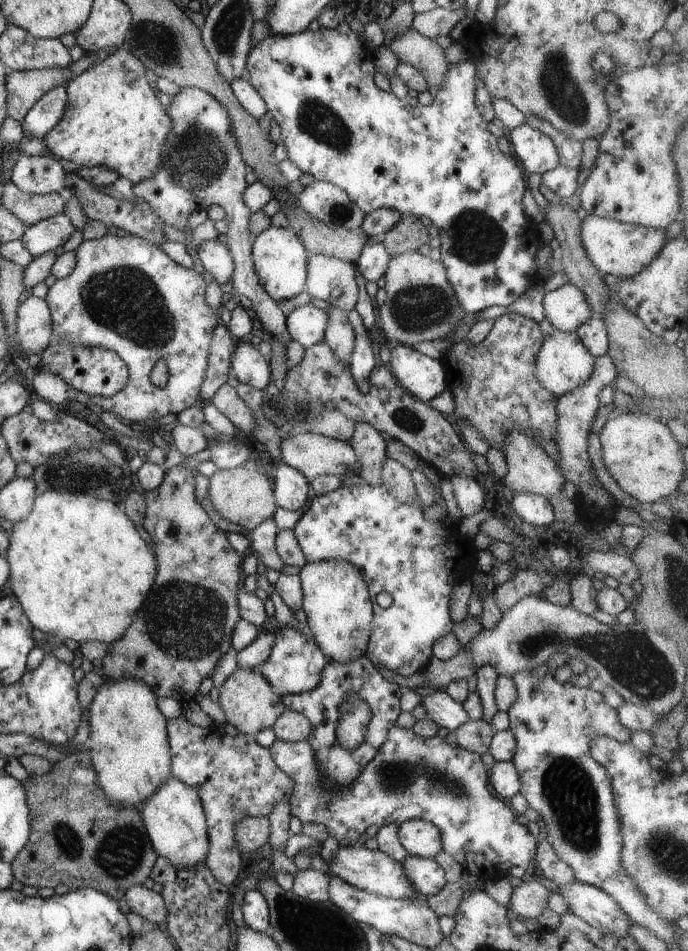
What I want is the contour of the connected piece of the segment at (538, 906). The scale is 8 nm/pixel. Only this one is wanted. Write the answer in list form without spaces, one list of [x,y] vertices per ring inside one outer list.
[[[538,881],[524,882],[513,888],[507,908],[526,918],[537,918],[547,907],[548,895],[552,893]]]

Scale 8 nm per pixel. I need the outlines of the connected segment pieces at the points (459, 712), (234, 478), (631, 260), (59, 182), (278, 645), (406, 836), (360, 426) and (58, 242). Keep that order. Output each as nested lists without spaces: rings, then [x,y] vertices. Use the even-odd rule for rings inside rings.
[[[444,689],[433,691],[421,698],[422,708],[427,711],[426,718],[433,720],[439,727],[454,731],[469,719],[461,702],[453,699]]]
[[[241,466],[228,470],[217,469],[212,476],[209,476],[207,496],[212,502],[212,508],[221,518],[238,524],[247,531],[256,528],[267,518],[273,517],[277,508],[272,478],[261,469],[252,470]]]
[[[594,214],[581,221],[583,247],[602,275],[614,275],[621,279],[636,276],[656,258],[667,240],[666,229],[640,227],[634,223],[623,223]]]
[[[20,152],[15,165],[11,168],[9,179],[20,190],[33,195],[45,195],[53,192],[66,193],[64,184],[66,173],[60,159],[54,158],[50,152],[43,156],[30,156]]]
[[[281,626],[278,630],[275,633],[277,637],[270,656],[256,670],[264,675],[273,686],[274,692],[281,697],[310,692],[320,684],[328,657],[314,642],[314,638],[307,637],[293,627]]]
[[[410,819],[398,824],[398,836],[402,846],[412,856],[433,859],[442,848],[440,829],[422,819]]]
[[[356,422],[349,443],[358,455],[361,466],[359,476],[363,478],[363,482],[367,485],[382,485],[383,466],[388,458],[382,434],[367,422]]]
[[[65,214],[54,215],[27,227],[20,239],[28,252],[37,257],[48,251],[60,252],[74,229],[70,217]]]

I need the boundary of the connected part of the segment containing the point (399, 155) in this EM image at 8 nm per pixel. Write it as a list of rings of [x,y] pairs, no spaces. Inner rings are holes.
[[[343,20],[336,28],[321,26],[316,32],[306,28],[302,32],[291,35],[270,35],[263,41],[251,47],[246,61],[246,78],[256,89],[256,92],[266,103],[267,111],[270,116],[278,122],[281,128],[283,144],[286,145],[287,157],[306,174],[312,174],[316,181],[326,181],[330,184],[339,186],[350,197],[350,200],[361,208],[367,215],[374,209],[389,208],[400,211],[402,216],[414,215],[424,216],[431,220],[439,230],[441,238],[441,263],[446,267],[447,277],[450,284],[454,287],[454,292],[458,297],[459,303],[470,314],[480,313],[490,306],[497,304],[504,308],[514,302],[522,293],[533,283],[541,281],[537,271],[536,253],[541,242],[541,232],[538,224],[532,221],[522,207],[522,197],[528,189],[527,174],[522,169],[518,160],[513,156],[500,151],[498,139],[488,129],[488,123],[482,119],[479,109],[474,104],[475,82],[477,70],[474,63],[470,60],[462,61],[449,66],[445,81],[433,96],[432,104],[428,106],[411,106],[408,100],[400,100],[392,92],[384,92],[375,83],[375,64],[371,55],[371,49],[366,48],[360,37],[350,29]]]

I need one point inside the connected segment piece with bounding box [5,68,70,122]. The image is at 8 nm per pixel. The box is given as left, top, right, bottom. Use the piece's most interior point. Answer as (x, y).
(24, 88)

